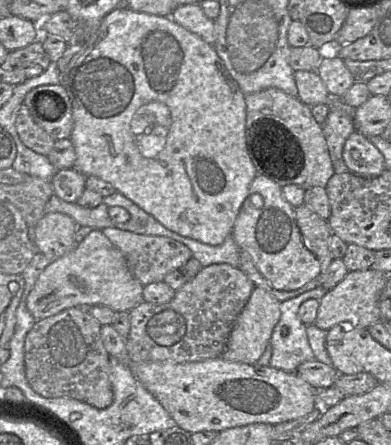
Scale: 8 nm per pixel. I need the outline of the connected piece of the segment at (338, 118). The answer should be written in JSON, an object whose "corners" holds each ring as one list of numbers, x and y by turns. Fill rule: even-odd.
{"corners":[[330,97,329,113,321,125,326,139,334,173,349,171,342,158,343,146,348,136,355,131,353,117,354,110,344,103,342,98]]}

